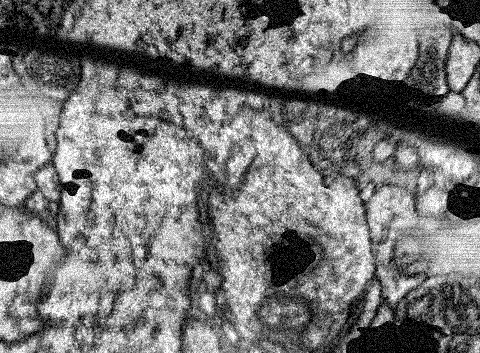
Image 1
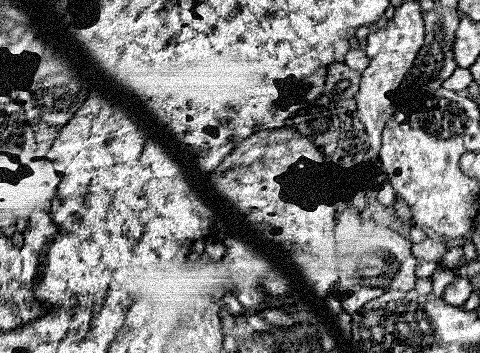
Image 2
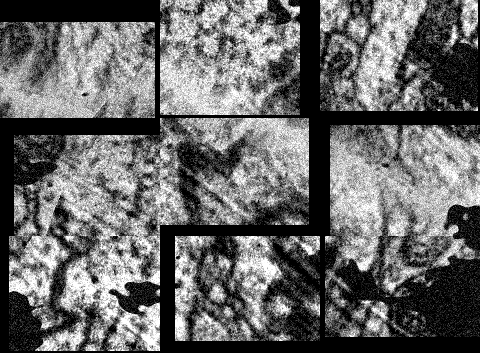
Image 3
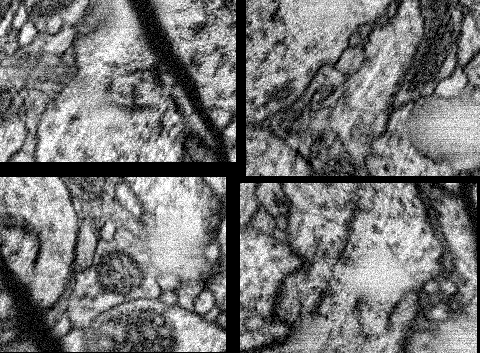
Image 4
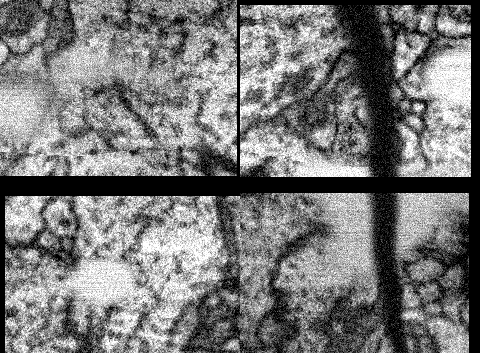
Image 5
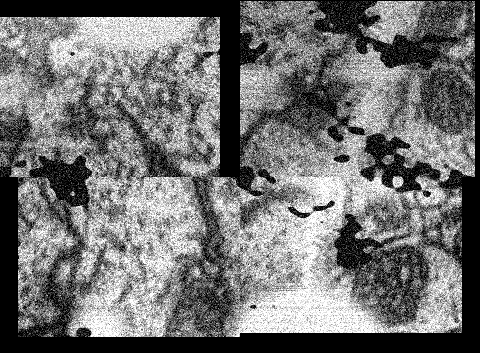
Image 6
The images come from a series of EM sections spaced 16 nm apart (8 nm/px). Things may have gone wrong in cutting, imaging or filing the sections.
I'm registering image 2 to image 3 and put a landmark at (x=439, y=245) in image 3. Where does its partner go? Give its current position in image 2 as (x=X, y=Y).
(x=390, y=268)

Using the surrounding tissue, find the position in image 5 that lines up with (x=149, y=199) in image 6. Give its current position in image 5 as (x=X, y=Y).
(x=168, y=236)

